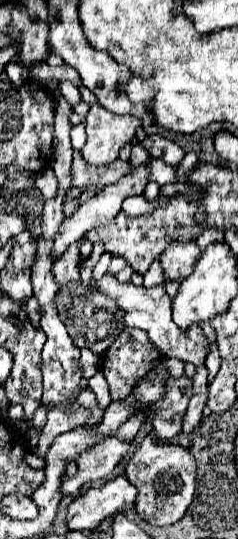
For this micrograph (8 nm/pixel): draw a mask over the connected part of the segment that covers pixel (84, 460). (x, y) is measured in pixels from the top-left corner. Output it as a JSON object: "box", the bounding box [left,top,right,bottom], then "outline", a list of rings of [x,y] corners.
{"box":[60,436,130,496],"outline":[[[114,436],[98,440],[90,450],[84,450],[82,454],[78,454],[78,458],[76,458],[78,472],[74,476],[62,478],[60,494],[62,496],[78,494],[78,490],[84,484],[106,478],[118,466],[118,462],[126,456],[128,448],[130,448],[130,444],[120,442]]]}

